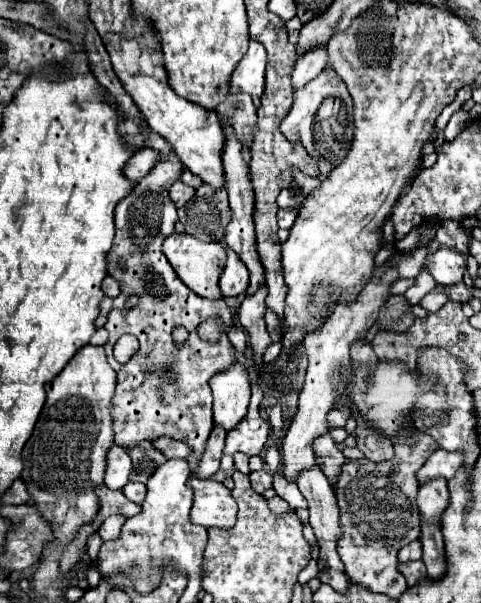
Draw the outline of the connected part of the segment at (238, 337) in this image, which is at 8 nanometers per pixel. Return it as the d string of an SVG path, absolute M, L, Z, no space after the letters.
M233 326L233 328L229 328L229 332L227 332L227 338L229 338L229 342L233 344L233 348L235 350L239 350L241 354L245 352L245 332L239 328L239 326Z

